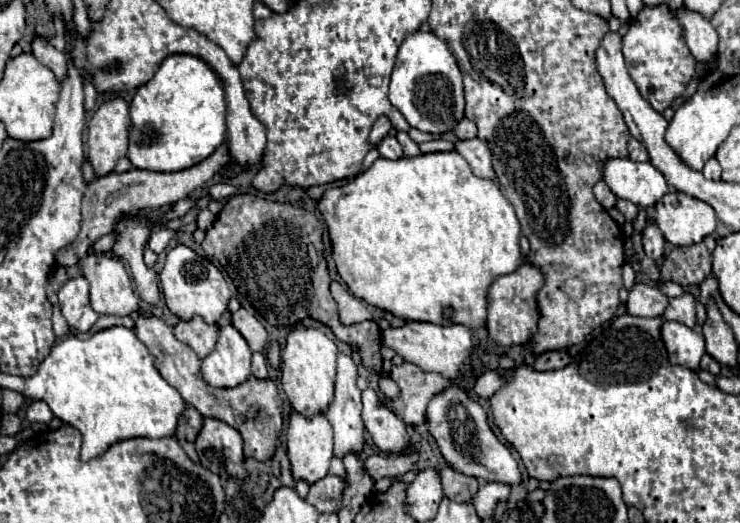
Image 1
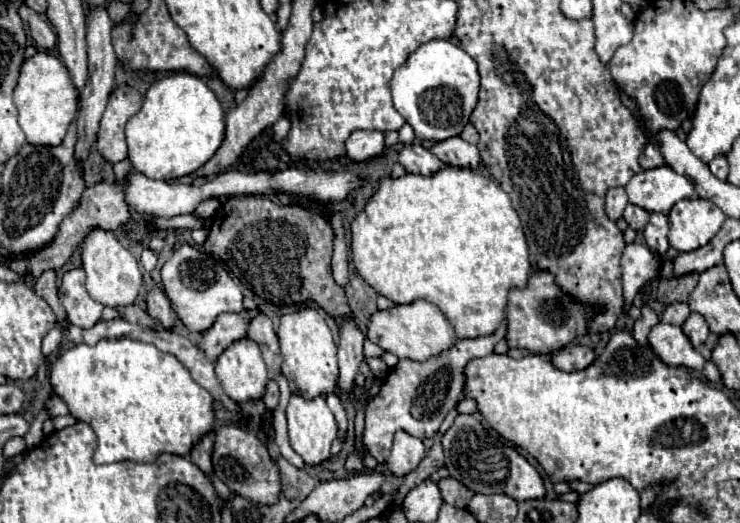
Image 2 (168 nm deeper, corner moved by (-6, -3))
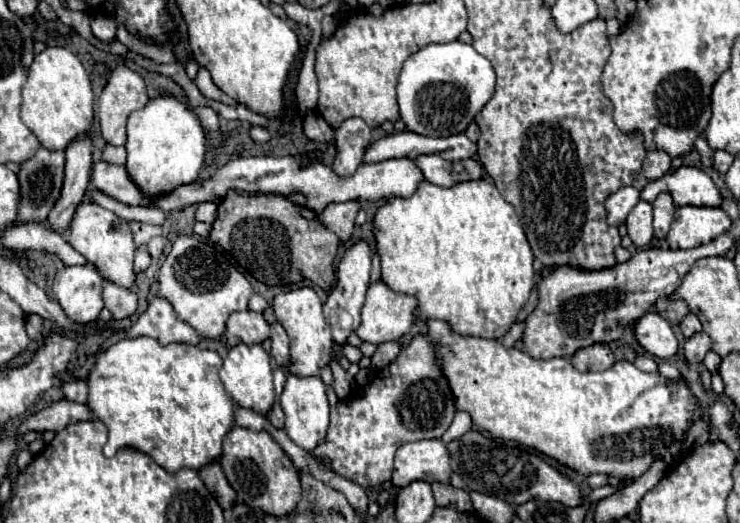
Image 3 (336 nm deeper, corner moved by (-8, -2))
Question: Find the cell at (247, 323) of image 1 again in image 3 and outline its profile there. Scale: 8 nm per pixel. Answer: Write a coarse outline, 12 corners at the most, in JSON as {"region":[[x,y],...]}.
{"region":[[272,323],[272,349],[276,365],[290,361],[288,335],[280,323]]}

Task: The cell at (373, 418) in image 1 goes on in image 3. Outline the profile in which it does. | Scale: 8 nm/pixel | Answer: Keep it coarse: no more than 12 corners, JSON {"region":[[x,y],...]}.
{"region":[[440,439],[404,443],[394,457],[392,483],[448,483]]}

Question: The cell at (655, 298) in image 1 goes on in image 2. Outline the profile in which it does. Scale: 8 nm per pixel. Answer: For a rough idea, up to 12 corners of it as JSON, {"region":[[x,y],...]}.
{"region":[[670,304],[662,322],[682,326],[690,314],[688,304]]}

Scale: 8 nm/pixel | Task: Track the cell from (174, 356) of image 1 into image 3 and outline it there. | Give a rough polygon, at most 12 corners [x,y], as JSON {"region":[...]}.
{"region":[[104,281],[104,303],[114,319],[136,313],[134,291]]}

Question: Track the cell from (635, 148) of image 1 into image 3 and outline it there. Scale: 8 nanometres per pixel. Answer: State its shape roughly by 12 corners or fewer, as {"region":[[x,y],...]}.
{"region":[[650,151],[642,173],[648,181],[658,179],[670,169],[670,155]]}

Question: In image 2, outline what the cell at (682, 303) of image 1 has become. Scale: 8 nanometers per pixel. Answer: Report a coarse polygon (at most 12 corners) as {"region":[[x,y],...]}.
{"region":[[696,312],[688,316],[682,330],[694,348],[710,334],[706,320]]}

